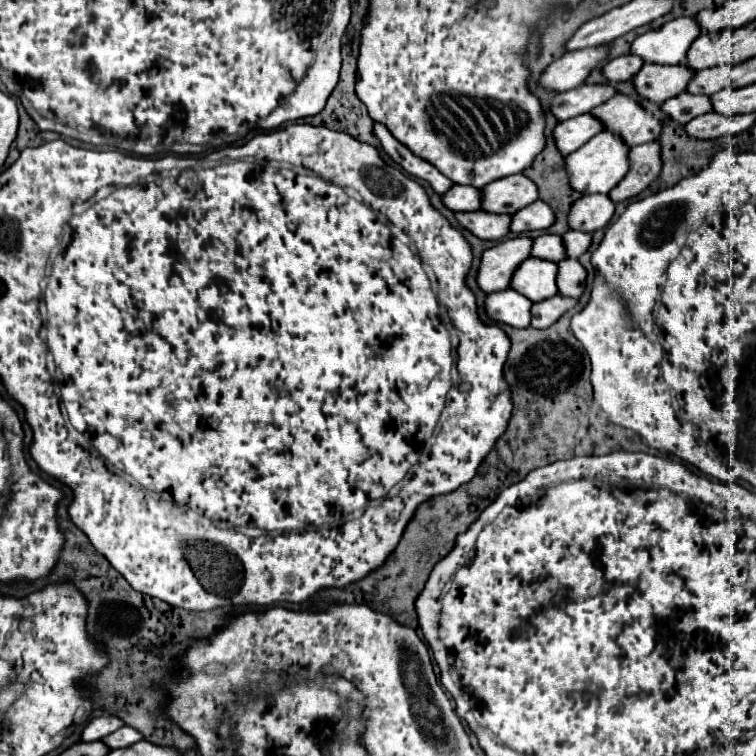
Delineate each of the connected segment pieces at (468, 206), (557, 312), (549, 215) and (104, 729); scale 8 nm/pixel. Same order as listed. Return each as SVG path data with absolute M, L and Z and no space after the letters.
M454 185L448 193L442 195L442 201L452 211L476 211L480 209L480 191L474 187Z
M554 295L550 299L544 299L540 303L532 305L532 327L536 329L546 329L552 323L556 323L556 319L560 319L560 315L564 315L566 311L570 311L572 307L576 307L578 301L572 297L564 297L564 295Z
M538 199L530 207L524 207L512 215L510 231L524 233L524 231L532 231L532 229L548 229L554 221L556 221L556 215L554 215L552 207Z
M102 715L102 717L94 717L90 719L90 723L84 727L82 731L82 741L98 741L114 731L118 731L120 727L124 727L126 723L122 719L116 719L116 715Z

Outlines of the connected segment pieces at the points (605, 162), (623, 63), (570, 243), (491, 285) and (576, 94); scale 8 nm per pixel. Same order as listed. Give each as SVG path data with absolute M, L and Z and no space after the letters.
M602 131L592 137L586 145L566 157L572 189L580 193L610 193L610 189L616 187L620 179L624 179L624 175L630 171L628 151L630 147L624 145L624 139L620 139L614 131Z
M628 53L628 55L624 55L624 57L616 57L616 59L608 61L606 67L604 67L604 75L606 75L606 79L608 79L610 83L626 81L626 79L632 79L632 77L640 71L642 65L644 65L644 63L642 63L642 59L640 59L638 55Z
M568 231L562 239L564 239L564 245L568 247L568 257L574 257L574 259L578 259L582 253L586 253L592 243L592 235L582 233L582 231Z
M514 237L486 249L478 269L480 289L486 293L508 289L514 271L530 257L532 243L530 237Z
M598 83L598 85L580 85L576 89L558 93L552 101L552 111L558 117L558 121L590 113L600 103L606 103L612 95L616 95L616 89L610 83Z

